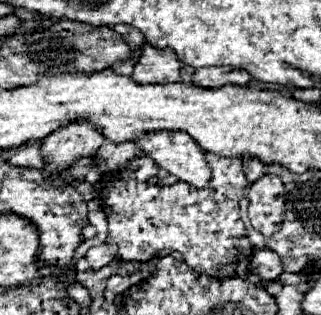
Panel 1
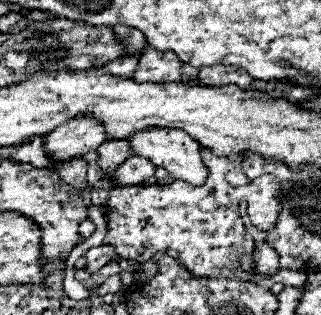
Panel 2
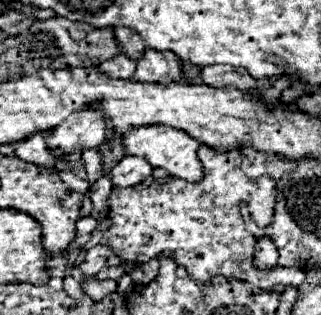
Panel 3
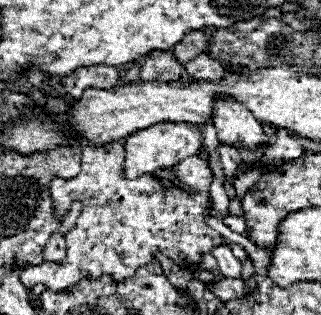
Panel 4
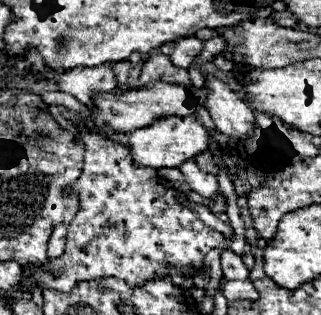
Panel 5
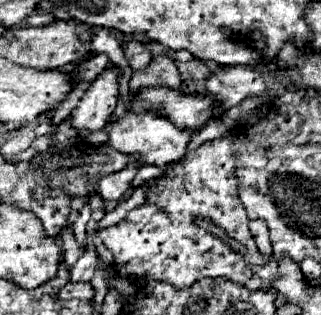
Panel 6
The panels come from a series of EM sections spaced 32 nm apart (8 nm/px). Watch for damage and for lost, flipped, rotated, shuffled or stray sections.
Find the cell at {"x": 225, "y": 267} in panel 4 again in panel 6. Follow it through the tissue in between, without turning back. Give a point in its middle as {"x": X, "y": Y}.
{"x": 84, "y": 271}

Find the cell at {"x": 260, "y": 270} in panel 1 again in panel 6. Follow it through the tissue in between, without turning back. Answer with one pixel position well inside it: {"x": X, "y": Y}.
{"x": 260, "y": 232}

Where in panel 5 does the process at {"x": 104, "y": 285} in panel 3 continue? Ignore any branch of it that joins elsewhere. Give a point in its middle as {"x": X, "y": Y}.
{"x": 244, "y": 290}

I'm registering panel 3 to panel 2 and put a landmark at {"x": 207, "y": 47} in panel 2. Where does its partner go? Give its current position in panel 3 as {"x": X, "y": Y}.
{"x": 207, "y": 47}

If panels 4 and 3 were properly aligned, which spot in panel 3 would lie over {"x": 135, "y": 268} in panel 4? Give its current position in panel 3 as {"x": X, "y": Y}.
{"x": 185, "y": 268}

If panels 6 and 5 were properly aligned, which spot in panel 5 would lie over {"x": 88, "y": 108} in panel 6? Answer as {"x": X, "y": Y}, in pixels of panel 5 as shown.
{"x": 232, "y": 108}

